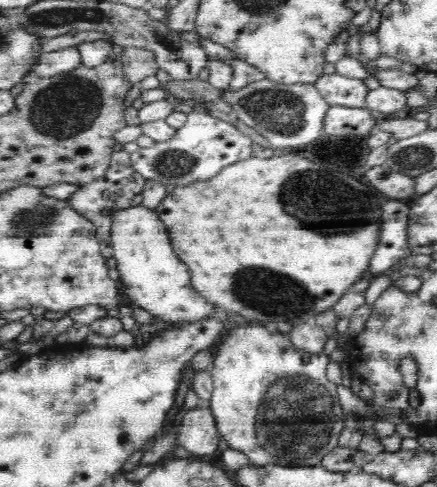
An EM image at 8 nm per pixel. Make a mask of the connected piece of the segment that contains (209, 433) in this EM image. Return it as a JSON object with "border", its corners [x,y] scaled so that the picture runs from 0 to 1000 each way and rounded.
{"border":[[[474,830],[430,842],[403,891],[407,912],[446,936],[476,936],[499,924],[506,895]]]}

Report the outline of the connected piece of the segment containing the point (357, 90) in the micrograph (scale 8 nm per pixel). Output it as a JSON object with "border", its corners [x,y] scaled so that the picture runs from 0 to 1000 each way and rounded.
{"border":[[[771,148],[732,156],[719,175],[753,218],[833,220],[844,189],[833,164],[799,160]]]}

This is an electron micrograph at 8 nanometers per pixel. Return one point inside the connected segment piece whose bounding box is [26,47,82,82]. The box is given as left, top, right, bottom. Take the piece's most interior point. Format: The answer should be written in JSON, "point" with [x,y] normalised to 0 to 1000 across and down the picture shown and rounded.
{"point":[142,125]}

